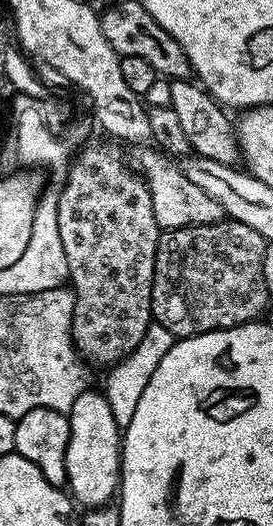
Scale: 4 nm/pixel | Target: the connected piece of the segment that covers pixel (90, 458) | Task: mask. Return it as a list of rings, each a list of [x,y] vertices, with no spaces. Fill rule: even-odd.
[[[95,388],[80,393],[67,416],[70,424],[70,440],[66,448],[67,489],[81,507],[109,505],[117,497],[120,484],[122,428],[114,420],[114,412],[110,412],[104,393]]]

